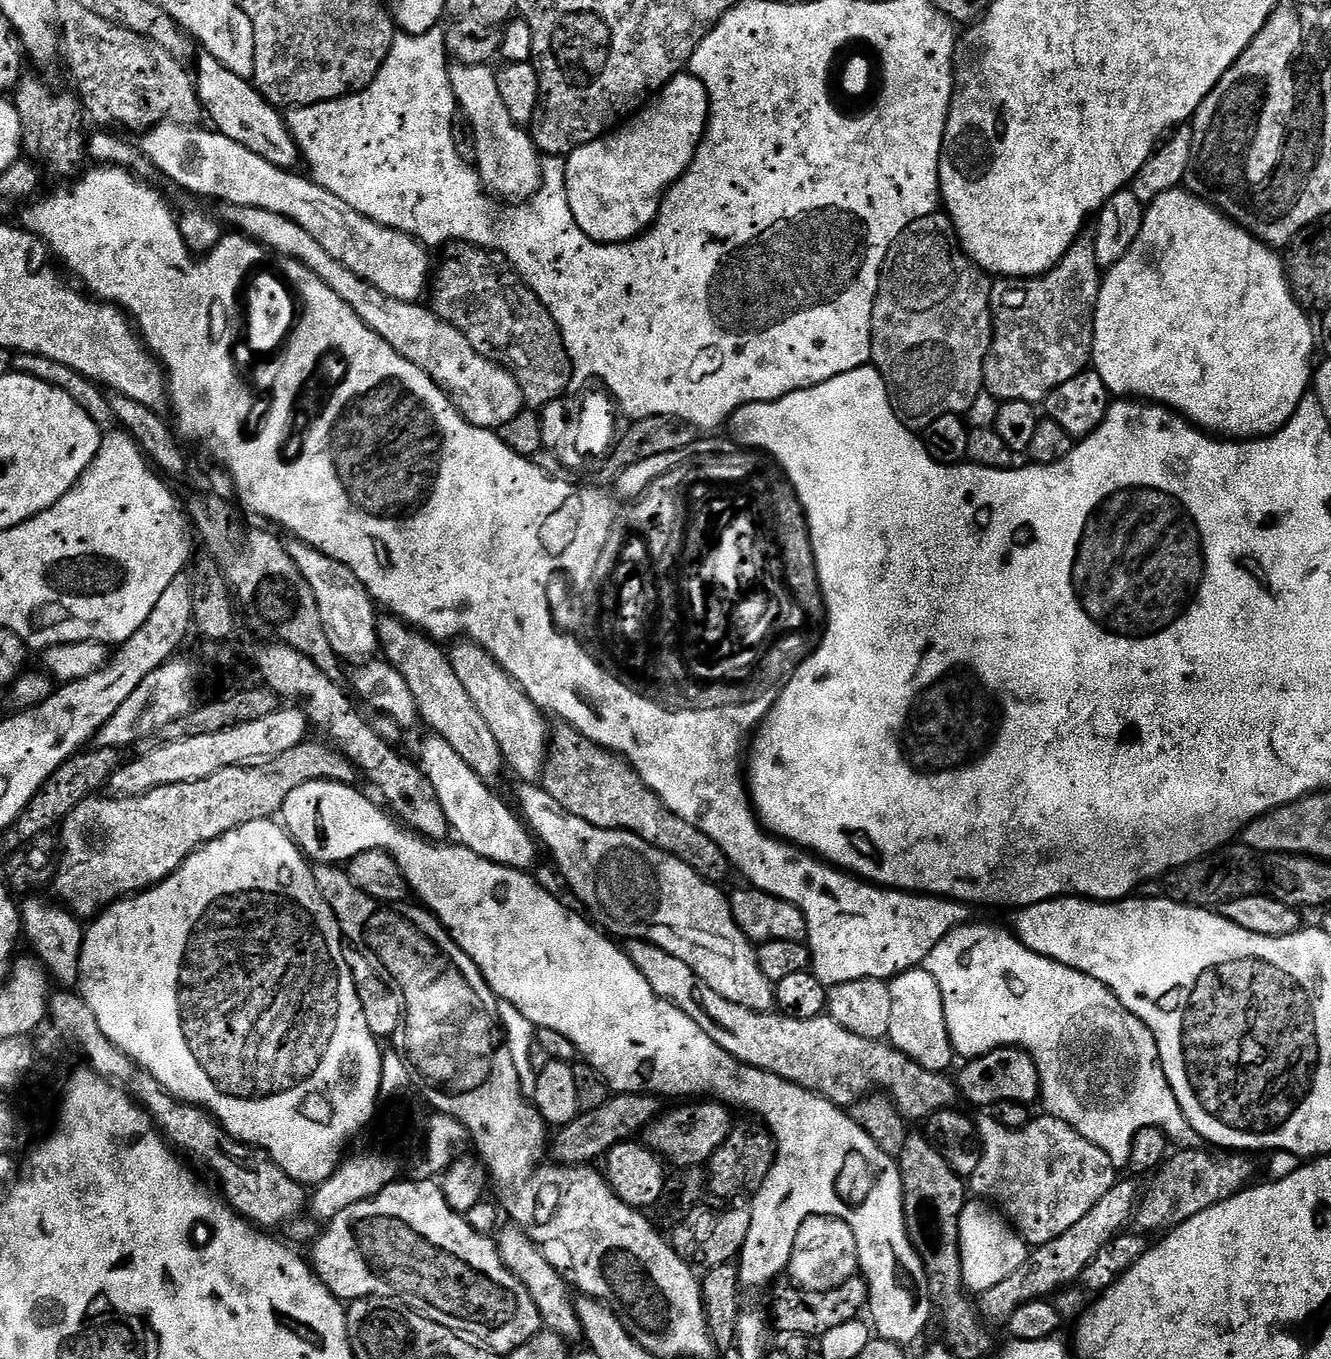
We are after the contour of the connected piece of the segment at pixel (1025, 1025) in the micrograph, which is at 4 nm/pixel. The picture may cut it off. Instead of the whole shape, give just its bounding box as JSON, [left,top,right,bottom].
[922,922,1201,1169]

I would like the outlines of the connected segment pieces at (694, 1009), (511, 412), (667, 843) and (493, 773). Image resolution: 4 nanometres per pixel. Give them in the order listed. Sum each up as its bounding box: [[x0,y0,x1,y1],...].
[[626,940,957,1122],[227,206,525,430],[542,723,730,885],[378,614,506,786]]

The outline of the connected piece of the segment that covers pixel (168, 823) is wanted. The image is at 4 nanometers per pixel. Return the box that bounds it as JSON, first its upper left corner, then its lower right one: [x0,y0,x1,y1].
[54,738,358,918]

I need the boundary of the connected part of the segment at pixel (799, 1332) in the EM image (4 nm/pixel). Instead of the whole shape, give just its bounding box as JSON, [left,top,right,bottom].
[771,1274,868,1338]

